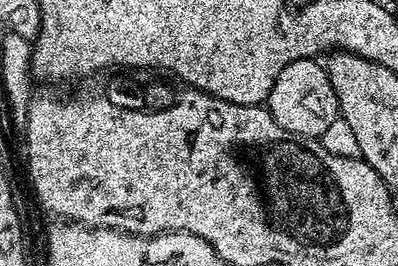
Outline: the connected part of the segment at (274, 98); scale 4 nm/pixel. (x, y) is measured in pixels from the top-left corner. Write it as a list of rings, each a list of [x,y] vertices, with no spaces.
[[[316,58],[287,64],[270,90],[266,107],[274,122],[297,138],[323,138],[326,130],[337,123],[340,114],[340,103],[334,94],[327,67]]]

